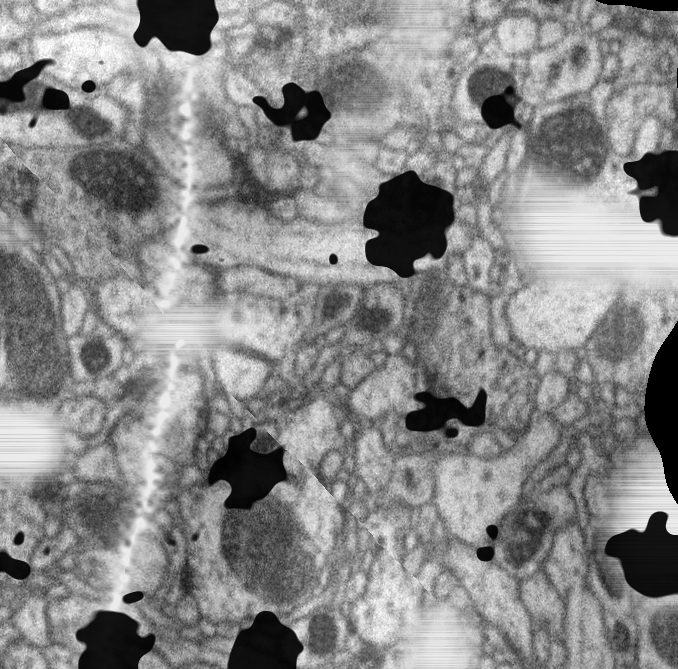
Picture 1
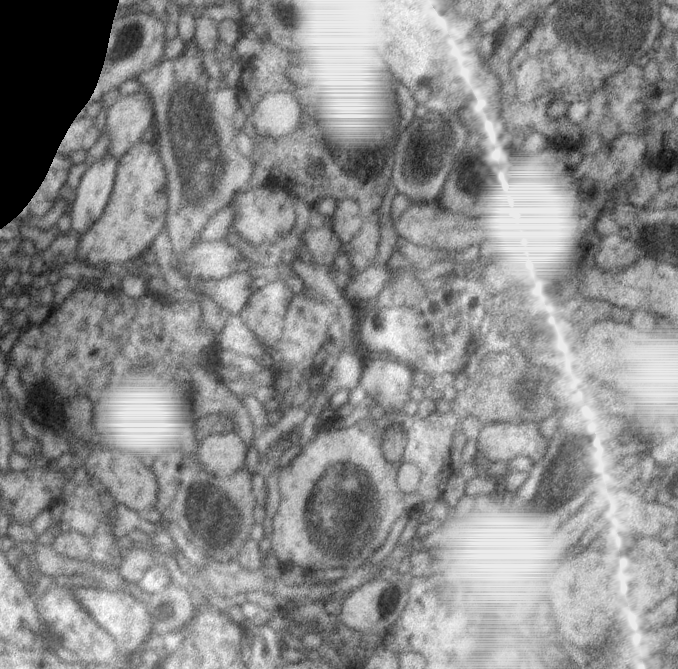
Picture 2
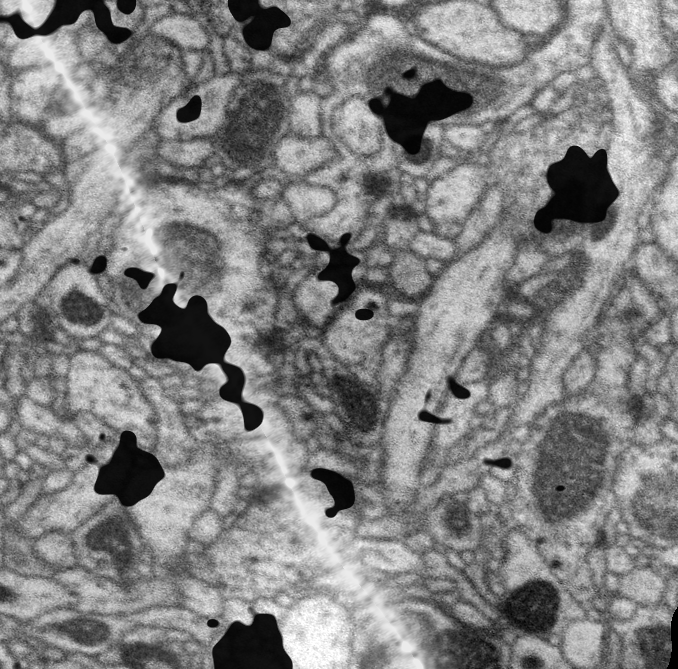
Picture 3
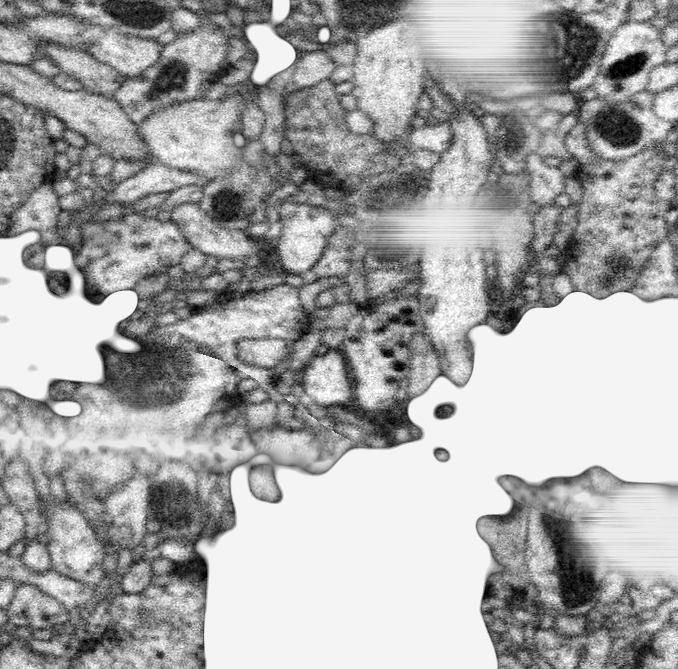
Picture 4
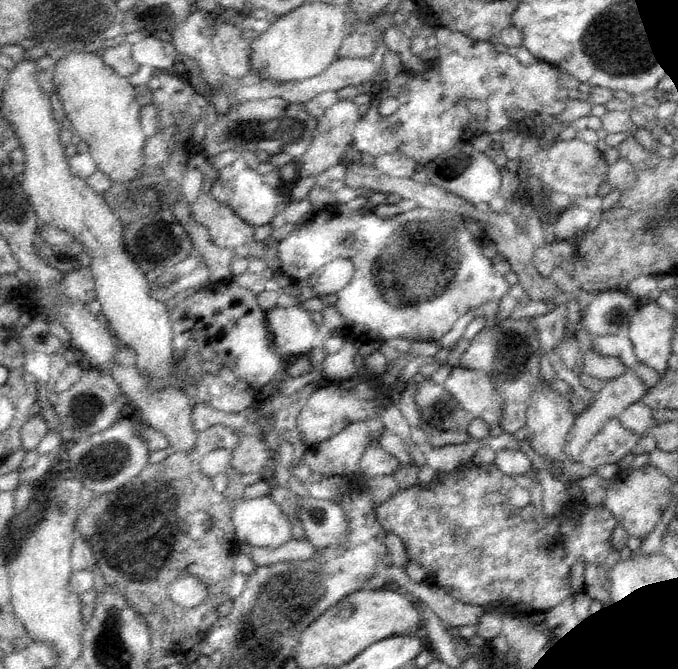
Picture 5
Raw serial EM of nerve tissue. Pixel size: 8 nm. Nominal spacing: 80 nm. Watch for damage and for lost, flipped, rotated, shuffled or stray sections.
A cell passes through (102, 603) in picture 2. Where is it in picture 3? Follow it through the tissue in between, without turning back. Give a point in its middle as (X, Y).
(32, 87)

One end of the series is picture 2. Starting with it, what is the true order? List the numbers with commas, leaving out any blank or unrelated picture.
2, 5, 4, 1, 3

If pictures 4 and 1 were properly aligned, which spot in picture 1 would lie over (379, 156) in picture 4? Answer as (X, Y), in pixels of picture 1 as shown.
(466, 322)

